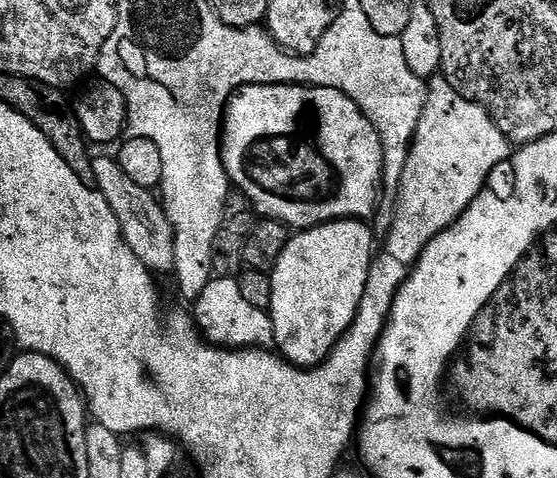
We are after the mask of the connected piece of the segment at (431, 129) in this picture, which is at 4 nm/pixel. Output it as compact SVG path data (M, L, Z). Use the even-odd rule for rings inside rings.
M438 74L428 81L427 102L423 106L423 118L419 118L419 126L415 130L413 145L407 158L407 170L401 183L401 196L397 200L397 220L409 220L405 225L394 223L393 231L387 237L387 250L399 262L412 265L421 257L421 251L429 245L445 228L452 228L453 223L468 210L471 202L479 193L486 191L485 179L511 156L509 139L495 126L495 122L487 114L481 104L463 98Z

